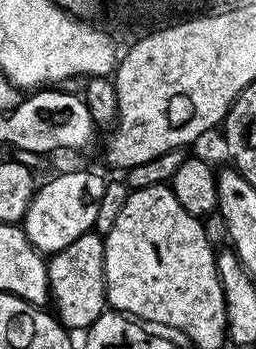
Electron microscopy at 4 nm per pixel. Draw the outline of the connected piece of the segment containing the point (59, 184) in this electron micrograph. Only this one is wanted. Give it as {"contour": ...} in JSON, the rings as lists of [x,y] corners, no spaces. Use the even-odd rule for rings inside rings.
{"contour":[[[71,170],[68,174],[59,174],[56,178],[51,178],[47,183],[40,185],[31,198],[29,208],[25,212],[21,229],[23,235],[34,244],[35,249],[44,256],[56,254],[61,248],[73,244],[77,236],[88,233],[94,227],[97,220],[97,208],[101,204],[101,192],[105,192],[107,182],[99,174],[94,174],[91,170]]]}

